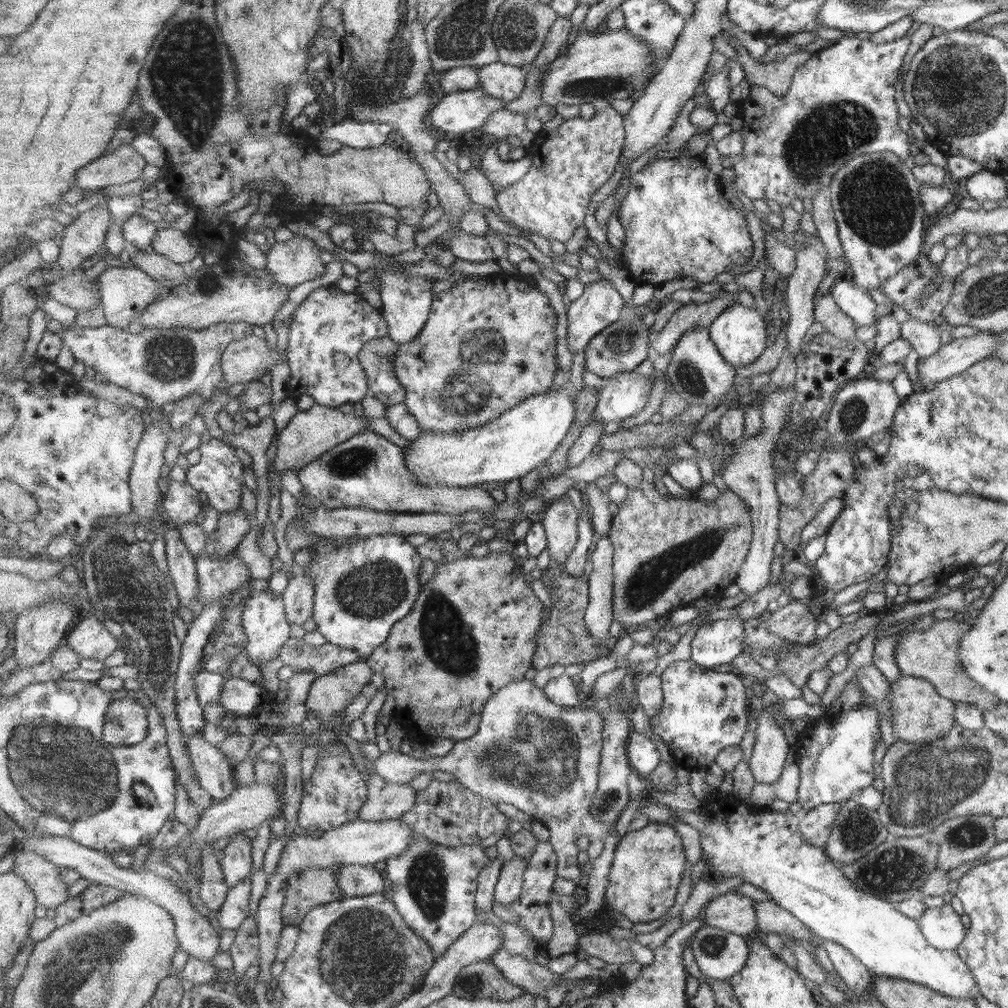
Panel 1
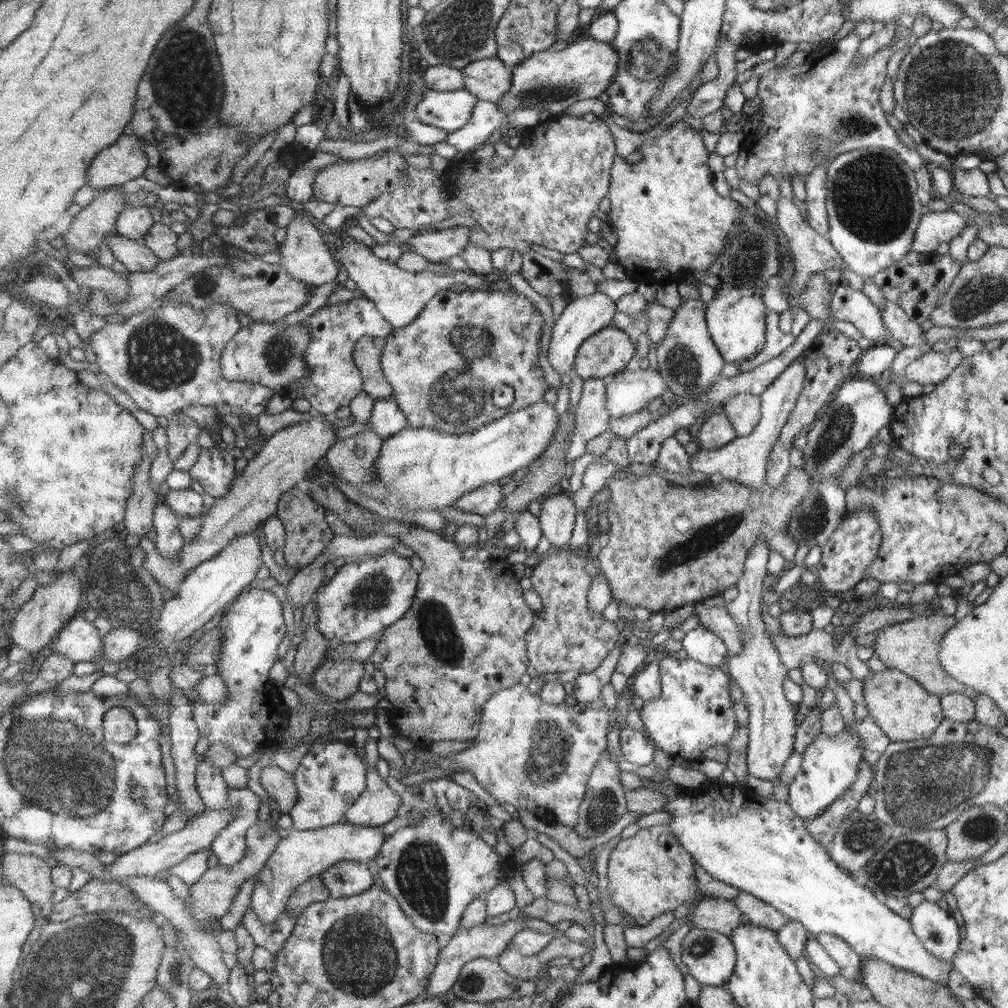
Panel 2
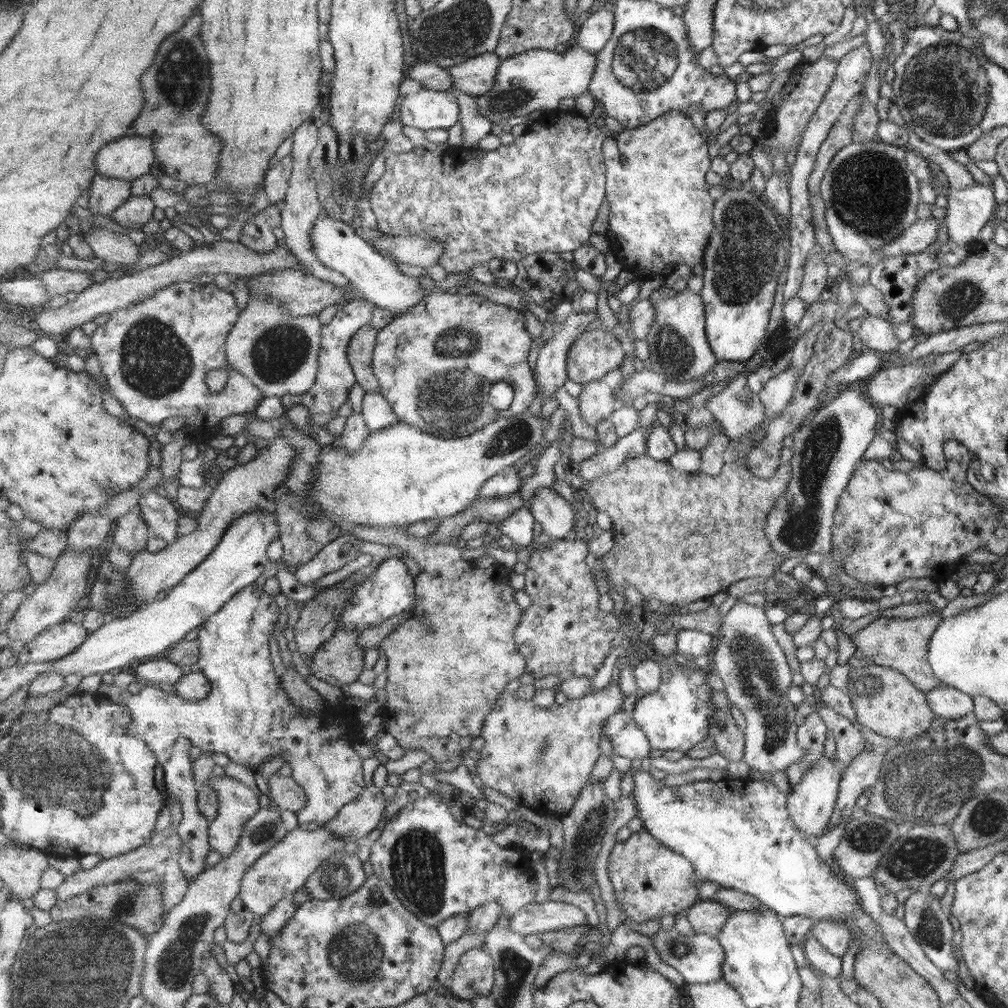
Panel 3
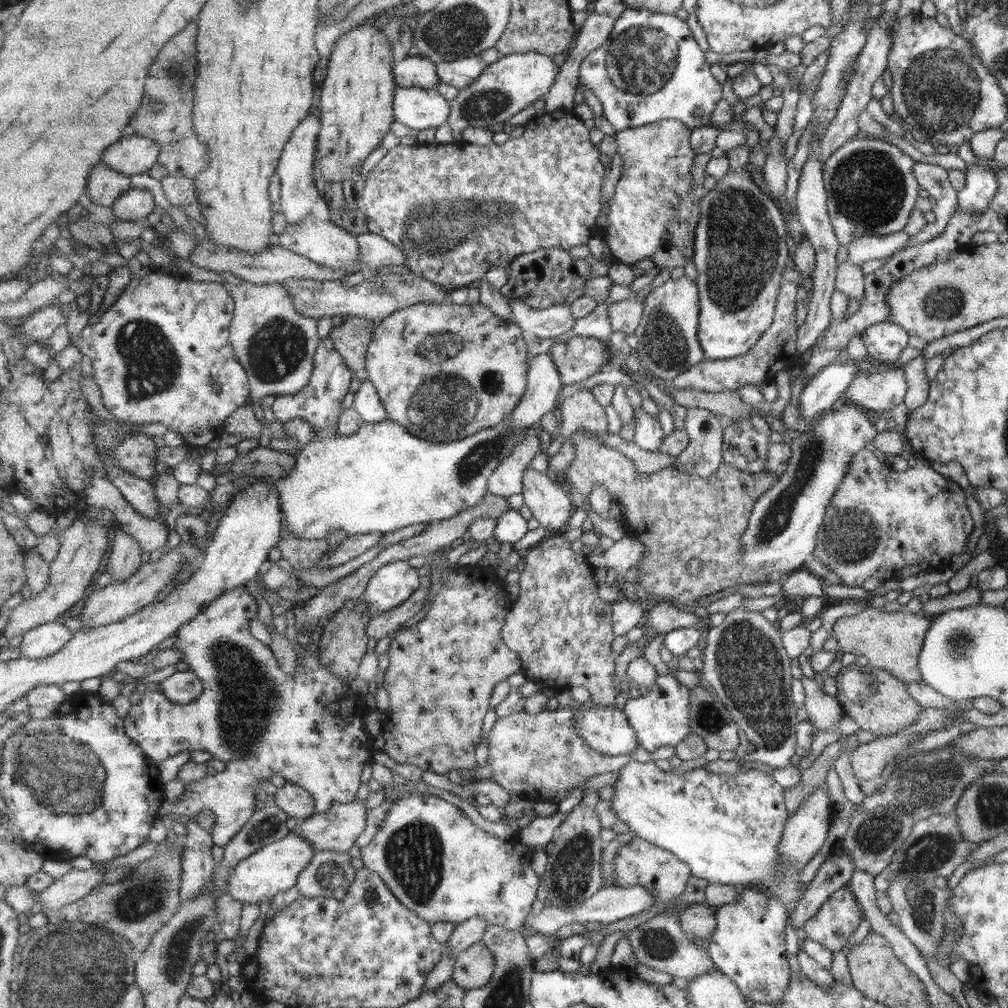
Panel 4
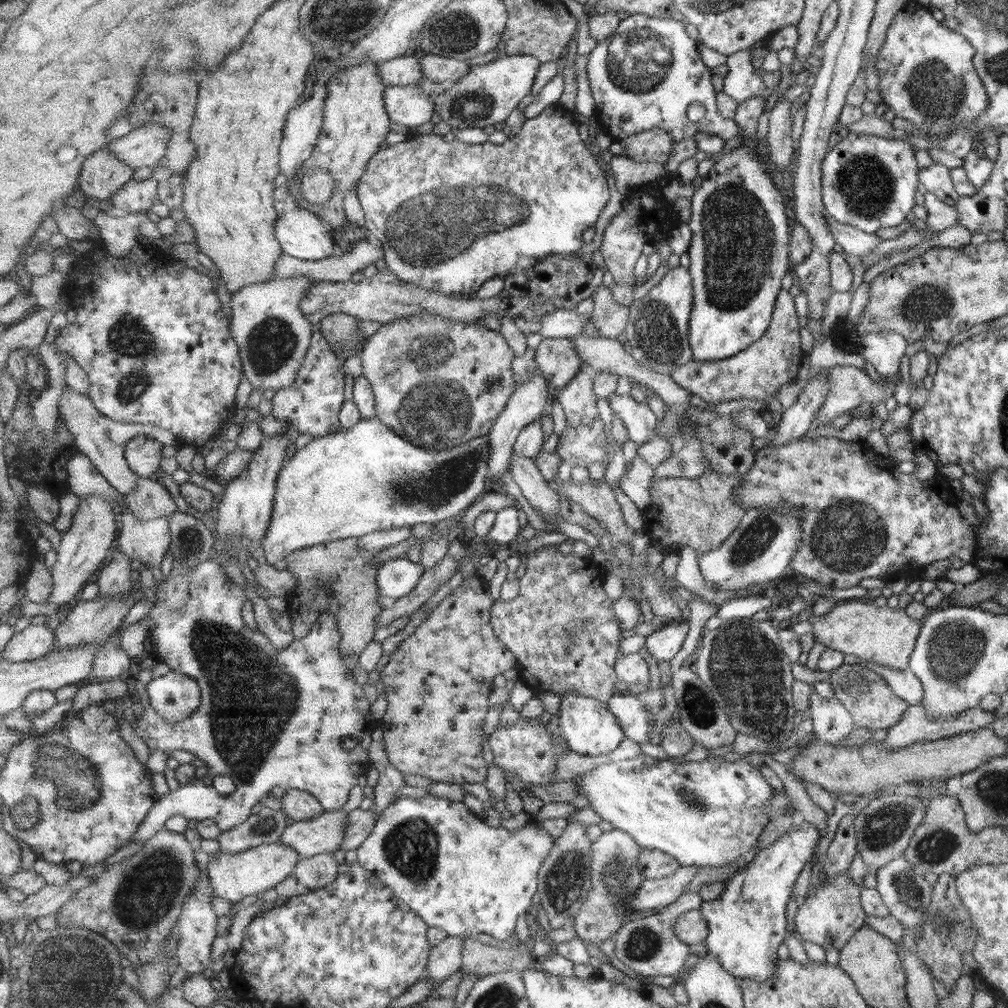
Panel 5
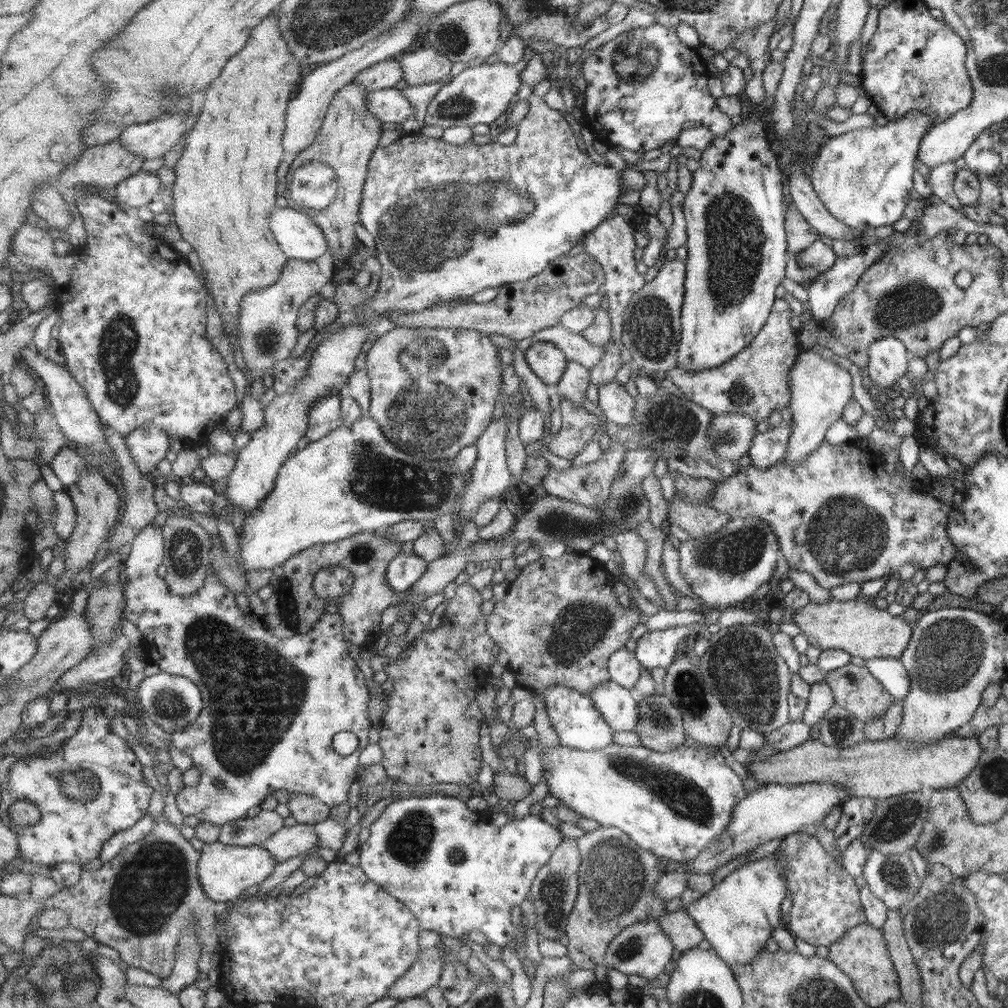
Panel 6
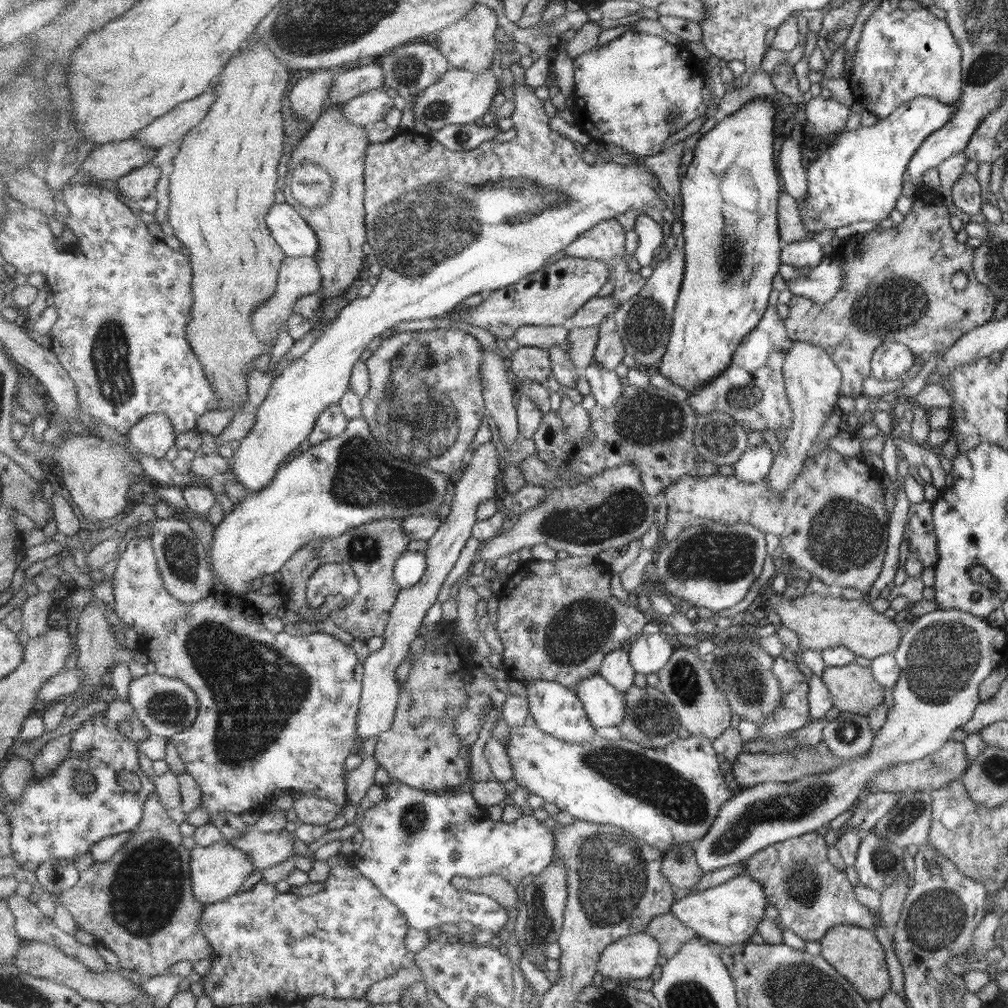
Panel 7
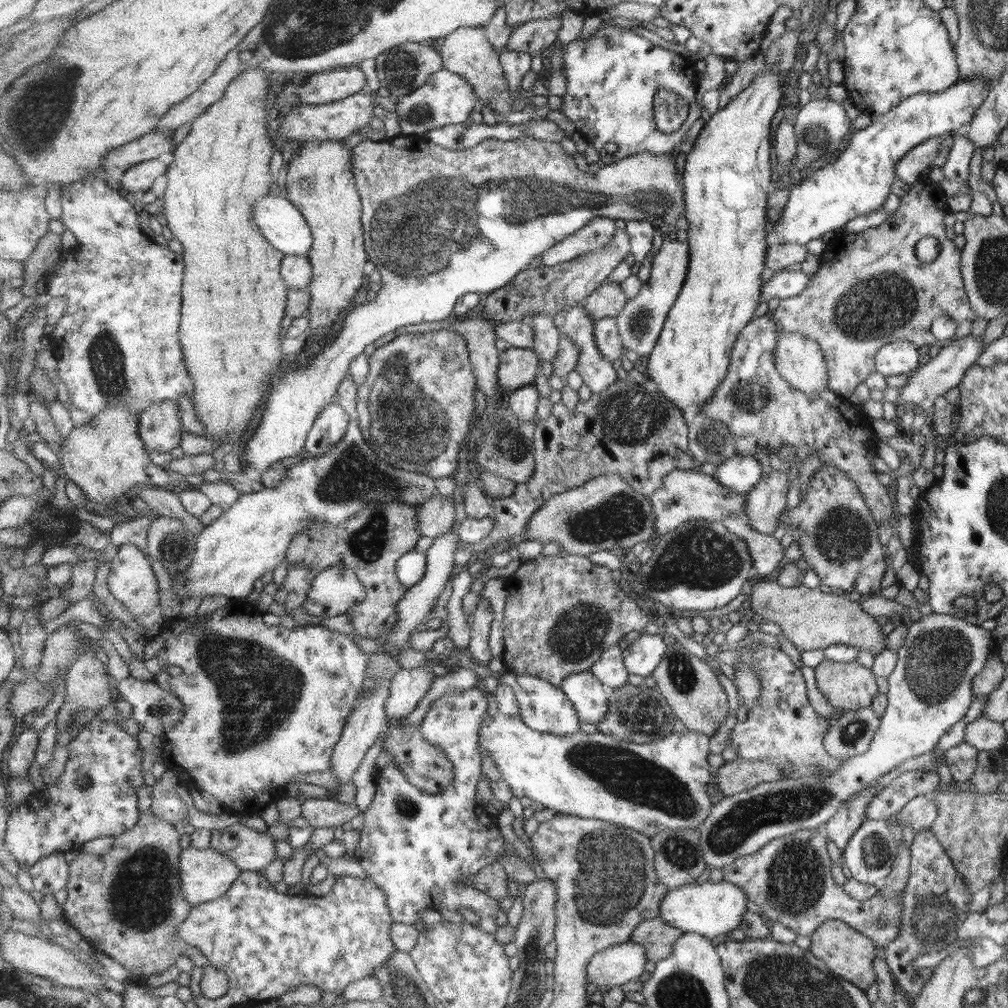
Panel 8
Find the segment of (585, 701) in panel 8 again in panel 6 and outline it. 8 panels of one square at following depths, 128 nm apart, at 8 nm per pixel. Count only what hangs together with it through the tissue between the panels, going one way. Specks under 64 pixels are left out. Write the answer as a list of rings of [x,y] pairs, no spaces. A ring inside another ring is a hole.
[[[609,680],[590,694],[615,731],[633,732],[639,726],[639,696],[635,690]]]

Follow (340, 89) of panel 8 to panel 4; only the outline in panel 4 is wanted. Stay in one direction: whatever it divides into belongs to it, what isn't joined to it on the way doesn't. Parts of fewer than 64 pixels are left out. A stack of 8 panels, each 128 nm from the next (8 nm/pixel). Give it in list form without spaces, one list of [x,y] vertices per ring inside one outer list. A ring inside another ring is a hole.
[[[419,54],[396,60],[393,70],[399,87],[436,88],[442,81],[437,73],[437,63]]]

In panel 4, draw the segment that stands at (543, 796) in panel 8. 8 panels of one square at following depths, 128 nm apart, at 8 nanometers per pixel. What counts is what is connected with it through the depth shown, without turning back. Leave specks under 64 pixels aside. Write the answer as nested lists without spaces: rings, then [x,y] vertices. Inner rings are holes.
[[[631,760],[621,768],[615,784],[611,805],[619,820],[631,825],[637,836],[673,852],[693,871],[695,877],[710,884],[730,885],[741,889],[754,889],[774,899],[783,909],[793,909],[803,898],[806,886],[800,882],[800,868],[782,868],[778,845],[780,844],[787,809],[783,803],[783,789],[771,774],[756,765],[743,766],[735,774],[709,773],[700,766],[675,776],[661,770],[659,761]]]

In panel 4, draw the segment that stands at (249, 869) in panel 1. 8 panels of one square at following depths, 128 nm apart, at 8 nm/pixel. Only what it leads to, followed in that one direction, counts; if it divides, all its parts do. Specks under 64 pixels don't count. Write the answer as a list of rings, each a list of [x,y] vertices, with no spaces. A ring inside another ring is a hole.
[[[247,586],[225,590],[223,596],[211,602],[211,606],[203,608],[199,616],[195,616],[179,630],[178,640],[173,644],[173,647],[183,651],[185,655],[183,662],[189,665],[189,670],[202,678],[203,694],[197,700],[189,702],[189,705],[181,705],[171,702],[160,690],[152,692],[145,689],[143,697],[135,705],[130,706],[124,718],[127,734],[139,742],[155,763],[163,762],[169,756],[177,756],[185,750],[205,750],[226,764],[225,770],[186,785],[185,794],[177,804],[171,804],[166,800],[158,815],[159,819],[173,813],[194,818],[203,810],[213,811],[216,821],[212,828],[212,840],[215,845],[222,848],[232,842],[256,813],[254,804],[257,790],[261,789],[261,783],[270,780],[273,774],[281,774],[286,781],[310,791],[316,802],[315,813],[321,814],[329,812],[339,803],[355,801],[363,784],[361,774],[365,770],[365,764],[370,762],[370,754],[376,750],[374,738],[367,734],[365,726],[345,726],[363,722],[363,718],[359,716],[365,716],[365,709],[359,712],[343,710],[357,706],[357,696],[351,694],[348,682],[343,682],[331,670],[321,666],[318,636],[312,639],[306,653],[298,656],[297,672],[289,676],[279,668],[269,646],[253,638],[247,621],[250,617],[255,617],[256,612],[259,612],[259,602],[253,598]]]

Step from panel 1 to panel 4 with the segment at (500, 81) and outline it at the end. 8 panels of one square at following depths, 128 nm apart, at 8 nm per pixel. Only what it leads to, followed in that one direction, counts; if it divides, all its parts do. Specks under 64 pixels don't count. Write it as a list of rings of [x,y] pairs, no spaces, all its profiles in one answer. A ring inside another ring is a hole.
[[[496,47],[474,57],[451,62],[437,62],[439,79],[457,88],[469,88],[483,75],[483,72],[500,59],[501,52]]]

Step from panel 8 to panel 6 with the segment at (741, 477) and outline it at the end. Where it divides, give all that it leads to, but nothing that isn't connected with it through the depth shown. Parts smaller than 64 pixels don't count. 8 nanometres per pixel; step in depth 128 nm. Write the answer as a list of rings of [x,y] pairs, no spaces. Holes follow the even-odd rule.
[[[792,420],[781,421],[773,428],[768,428],[761,434],[753,436],[752,444],[747,450],[750,458],[749,465],[767,468],[783,459],[787,448]]]

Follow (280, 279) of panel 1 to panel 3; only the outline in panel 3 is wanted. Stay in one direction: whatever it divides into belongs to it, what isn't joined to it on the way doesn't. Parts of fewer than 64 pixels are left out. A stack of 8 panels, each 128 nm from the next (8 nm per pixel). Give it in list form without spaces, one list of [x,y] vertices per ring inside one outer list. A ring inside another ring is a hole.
[[[305,122],[298,129],[295,129],[293,134],[292,153],[293,164],[293,178],[289,182],[289,190],[285,198],[285,206],[282,209],[282,221],[280,228],[285,234],[286,248],[290,253],[295,254],[297,260],[303,264],[305,272],[313,275],[319,280],[327,280],[335,286],[345,287],[347,284],[352,284],[349,278],[345,278],[344,274],[333,268],[323,264],[319,260],[317,253],[315,253],[315,245],[313,245],[313,226],[321,214],[322,203],[319,200],[318,191],[316,190],[317,181],[311,177],[311,168],[309,166],[309,156],[317,146],[317,136],[319,136],[319,127],[311,122]]]

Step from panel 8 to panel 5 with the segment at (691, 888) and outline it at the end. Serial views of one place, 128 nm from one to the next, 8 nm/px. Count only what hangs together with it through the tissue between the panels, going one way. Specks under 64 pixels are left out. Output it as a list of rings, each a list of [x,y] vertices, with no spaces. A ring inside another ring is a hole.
[[[802,820],[797,824],[797,830],[791,830],[759,850],[756,858],[741,871],[729,875],[720,889],[721,896],[716,900],[702,902],[700,910],[706,918],[707,934],[705,948],[706,956],[719,962],[725,971],[736,980],[749,980],[755,983],[765,983],[775,979],[777,964],[777,946],[783,943],[786,936],[786,903],[790,899],[791,890],[802,870],[813,856],[820,841],[820,832],[815,825]]]

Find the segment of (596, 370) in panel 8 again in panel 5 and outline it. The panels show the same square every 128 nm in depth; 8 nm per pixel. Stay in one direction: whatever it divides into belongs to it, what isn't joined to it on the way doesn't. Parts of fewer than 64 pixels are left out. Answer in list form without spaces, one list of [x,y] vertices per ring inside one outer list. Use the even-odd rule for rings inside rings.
[[[615,393],[609,398],[609,402],[616,417],[624,420],[630,440],[637,446],[650,442],[656,436],[660,423],[655,412],[645,403],[637,402],[629,395],[620,396]]]

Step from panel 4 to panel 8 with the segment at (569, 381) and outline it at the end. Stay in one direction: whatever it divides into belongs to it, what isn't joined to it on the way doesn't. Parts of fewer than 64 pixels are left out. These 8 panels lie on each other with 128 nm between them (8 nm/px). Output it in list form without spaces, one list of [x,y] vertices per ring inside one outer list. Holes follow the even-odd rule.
[[[510,347],[501,355],[500,386],[504,393],[531,386],[541,369],[540,356],[529,348]]]

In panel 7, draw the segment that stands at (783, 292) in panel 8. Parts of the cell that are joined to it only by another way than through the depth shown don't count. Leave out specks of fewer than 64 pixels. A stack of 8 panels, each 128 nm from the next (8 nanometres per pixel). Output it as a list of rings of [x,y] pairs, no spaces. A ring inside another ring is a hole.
[[[825,255],[805,276],[785,280],[791,294],[811,299],[817,306],[825,306],[839,290],[843,280],[843,263],[836,255]]]

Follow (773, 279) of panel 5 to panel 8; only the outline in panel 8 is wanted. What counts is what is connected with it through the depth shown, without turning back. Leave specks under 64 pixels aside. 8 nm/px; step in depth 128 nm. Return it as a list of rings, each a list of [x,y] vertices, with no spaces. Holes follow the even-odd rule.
[[[763,68],[761,76],[753,78],[749,81],[749,86],[735,94],[725,108],[717,109],[714,114],[705,116],[705,123],[701,132],[695,139],[693,148],[686,158],[686,164],[684,172],[682,174],[682,186],[684,187],[685,198],[686,198],[686,218],[688,220],[688,238],[691,254],[691,262],[689,268],[689,274],[687,275],[686,284],[683,285],[683,290],[679,293],[678,300],[673,305],[668,319],[666,320],[666,326],[662,330],[661,338],[657,346],[655,346],[654,354],[649,357],[647,364],[647,373],[649,374],[649,380],[659,385],[659,391],[662,392],[663,396],[669,398],[678,408],[687,408],[689,405],[697,405],[702,409],[703,402],[708,400],[715,390],[719,382],[725,377],[726,369],[729,365],[730,351],[734,349],[735,338],[738,333],[750,322],[755,316],[755,308],[759,304],[759,292],[763,282],[761,282],[761,272],[765,270],[765,256],[767,254],[767,246],[769,245],[765,240],[767,236],[768,222],[766,217],[766,206],[767,206],[767,194],[772,190],[769,184],[771,184],[771,168],[769,164],[769,124],[771,124],[771,118],[773,113],[777,112],[779,105],[779,99],[781,98],[781,82],[775,74],[775,70],[771,72],[768,68]]]

